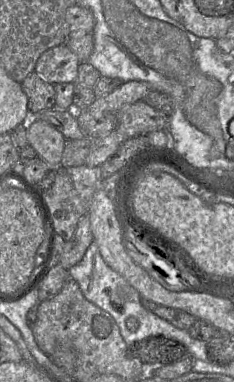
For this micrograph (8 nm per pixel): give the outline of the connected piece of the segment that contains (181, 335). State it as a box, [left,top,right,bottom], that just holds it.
[68,241,210,361]

